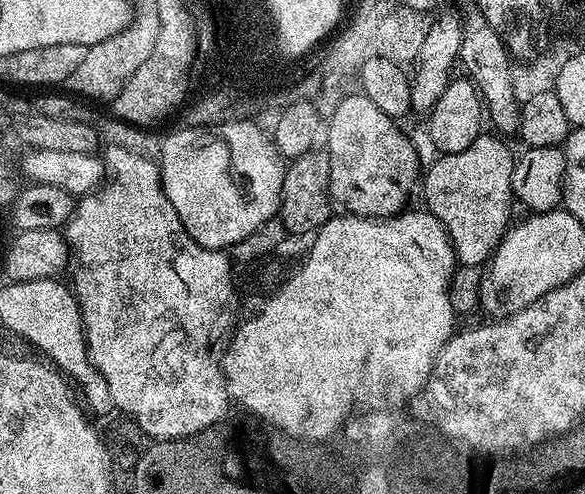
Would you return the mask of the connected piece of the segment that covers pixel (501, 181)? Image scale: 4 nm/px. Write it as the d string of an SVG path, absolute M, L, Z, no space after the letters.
M482 133L475 141L471 141L471 145L467 145L467 149L437 157L430 167L428 164L423 175L424 206L445 226L456 262L462 268L481 269L488 264L497 246L505 238L511 223L509 210L515 207L515 155L514 152L509 152L504 138L493 135Z

